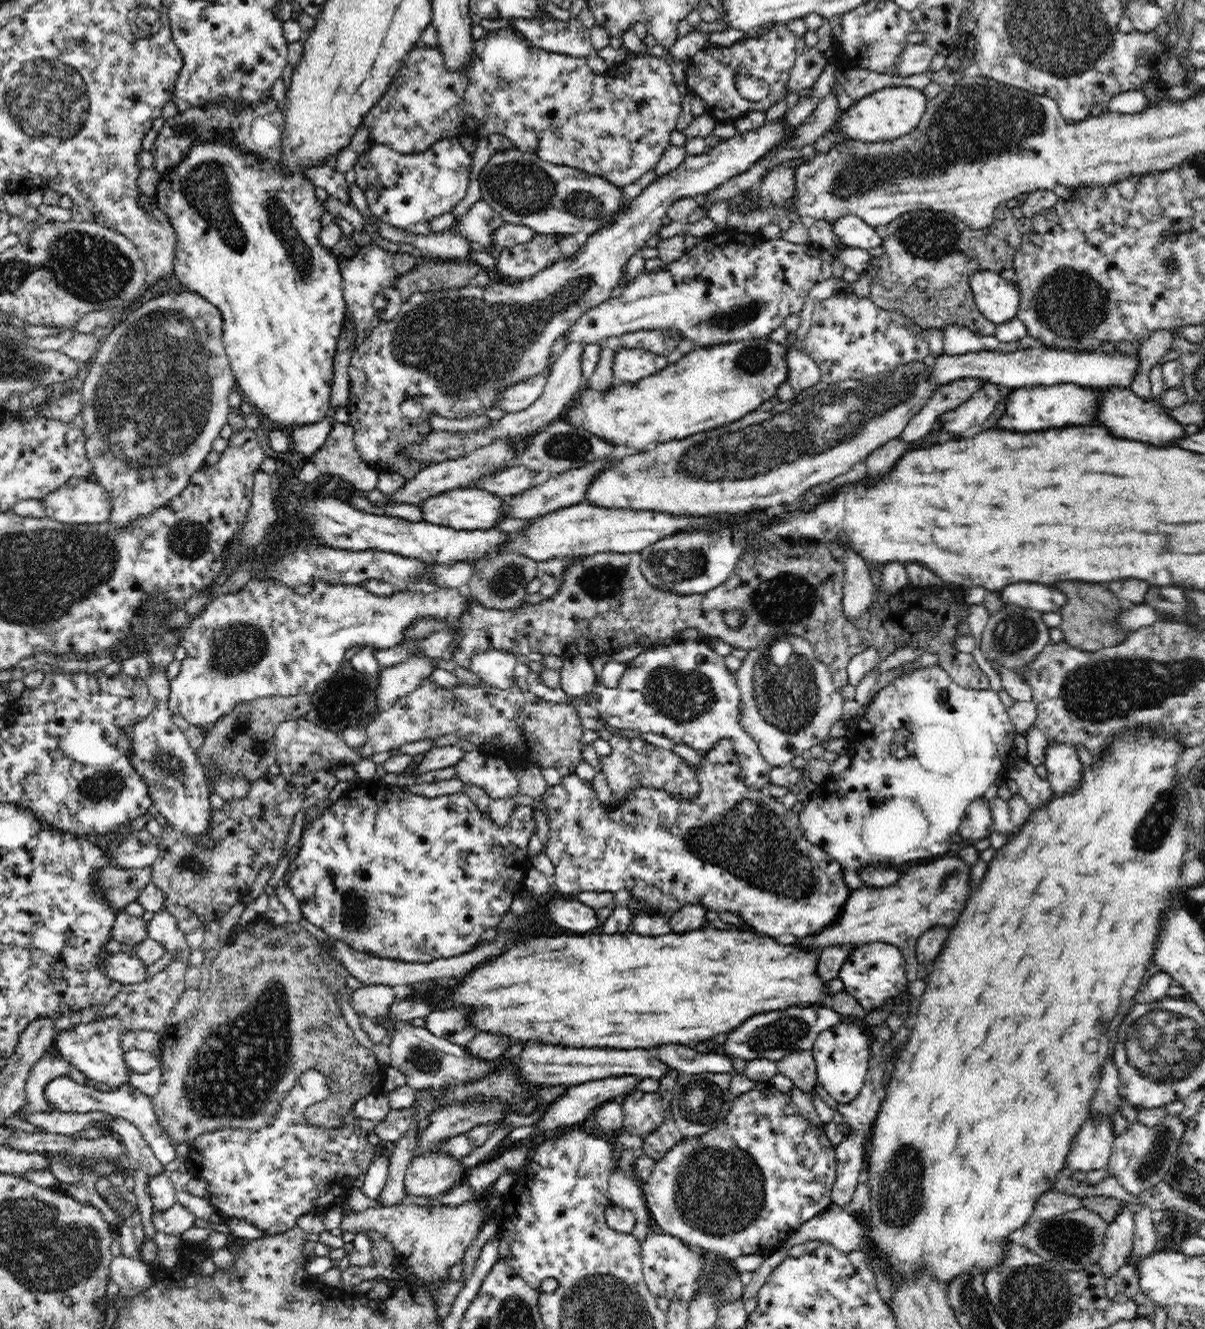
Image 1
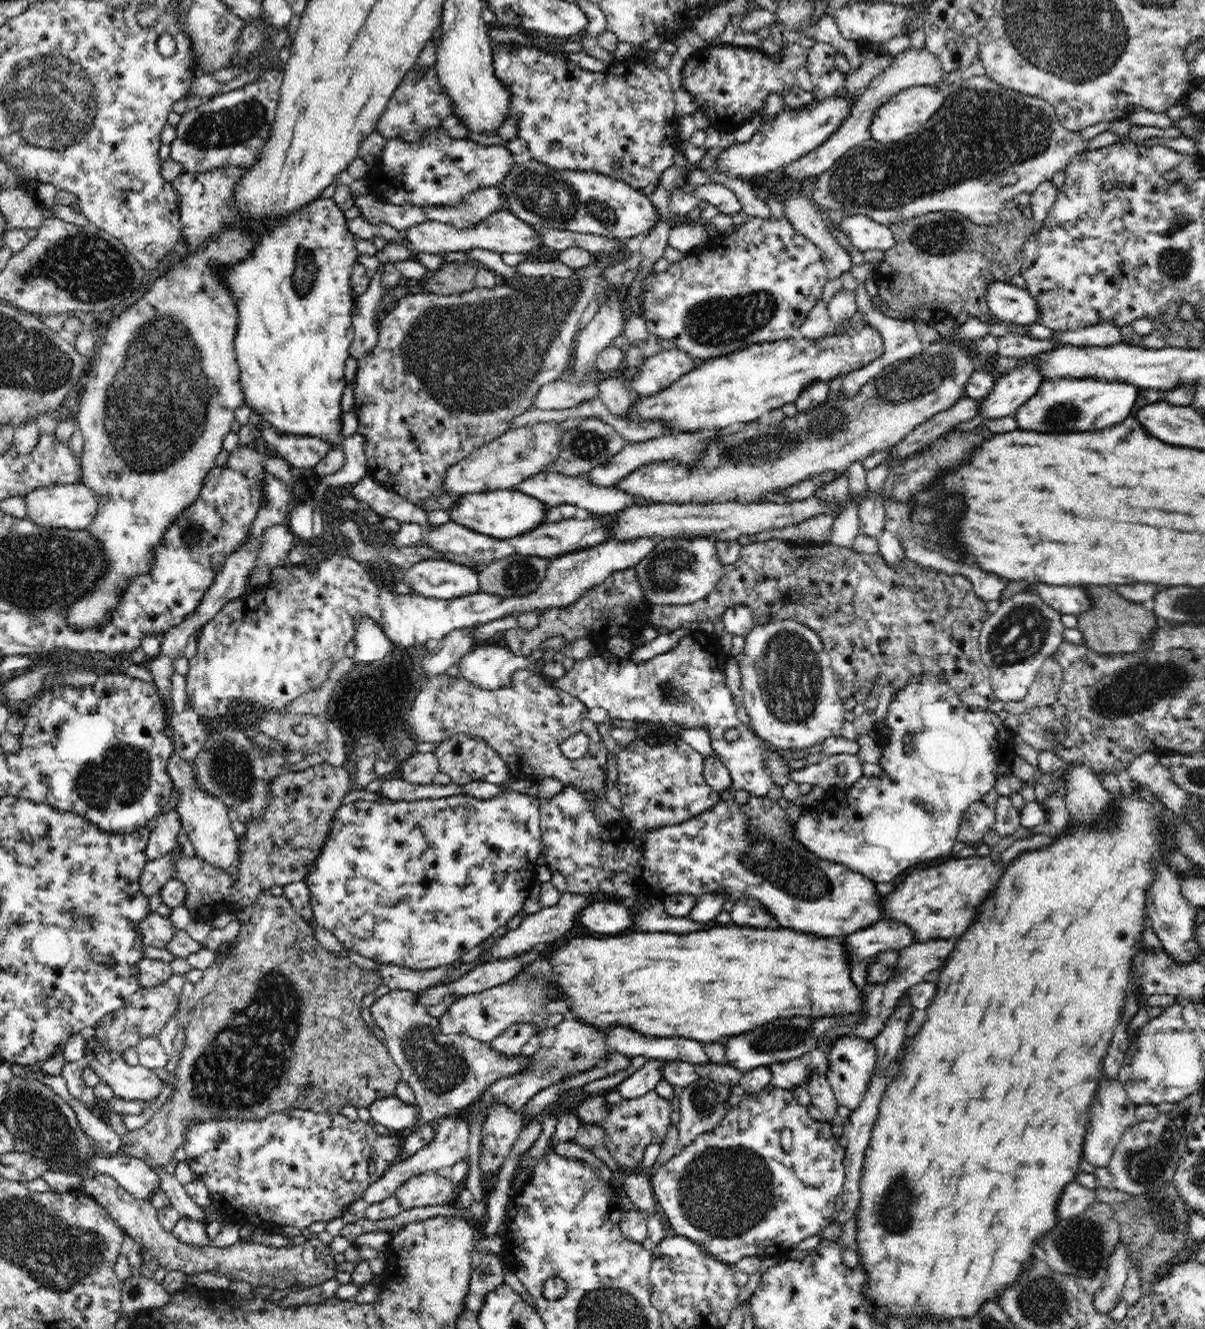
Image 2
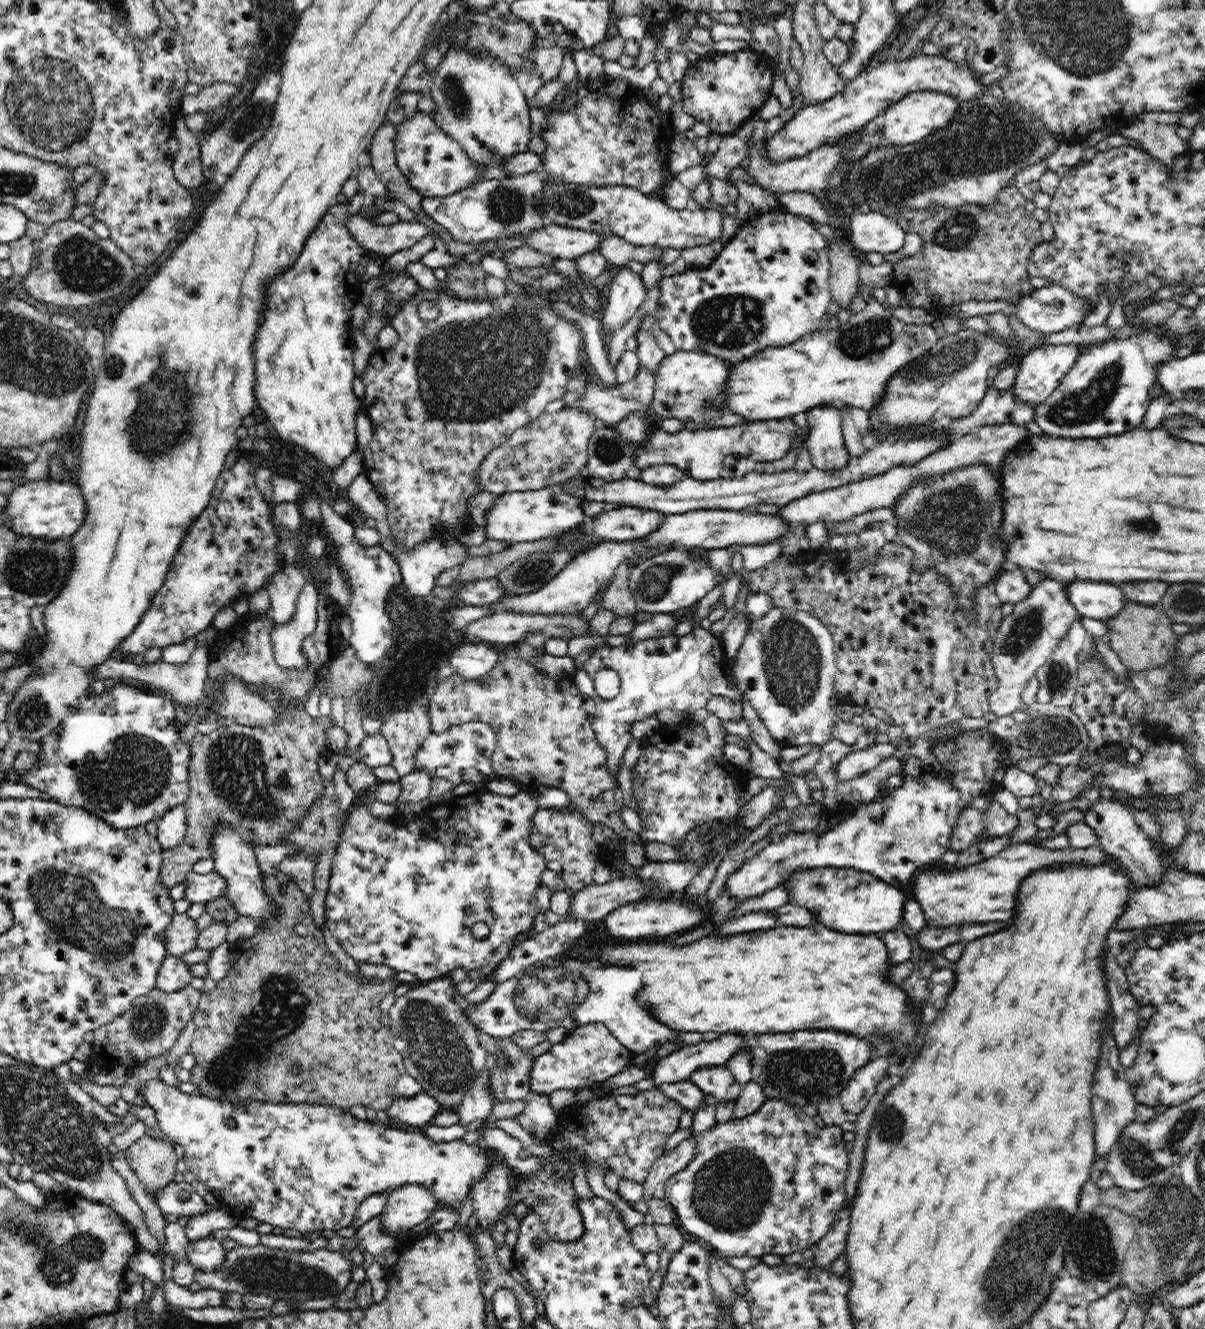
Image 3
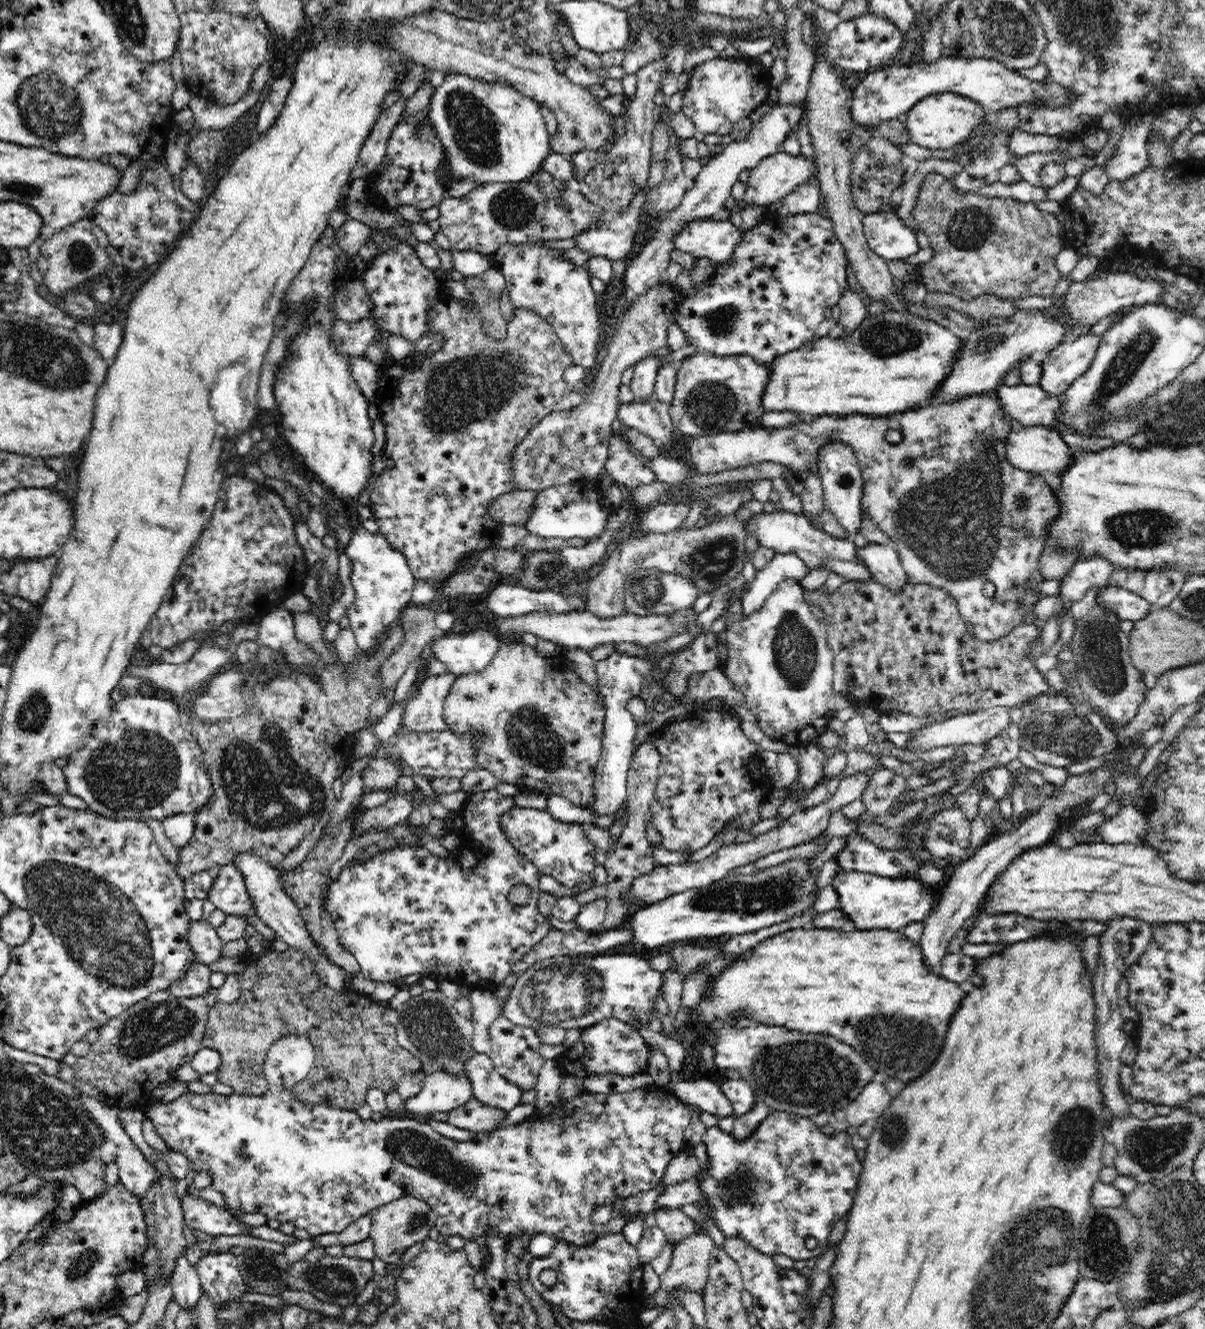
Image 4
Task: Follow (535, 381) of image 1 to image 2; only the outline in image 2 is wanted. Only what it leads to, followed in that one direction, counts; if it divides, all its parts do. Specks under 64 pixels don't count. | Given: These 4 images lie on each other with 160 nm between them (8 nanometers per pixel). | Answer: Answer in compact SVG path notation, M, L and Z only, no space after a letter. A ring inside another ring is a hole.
M560 378L539 388L534 407L538 410L562 410L576 406L583 400L594 398L598 391L597 383L586 382L576 385Z

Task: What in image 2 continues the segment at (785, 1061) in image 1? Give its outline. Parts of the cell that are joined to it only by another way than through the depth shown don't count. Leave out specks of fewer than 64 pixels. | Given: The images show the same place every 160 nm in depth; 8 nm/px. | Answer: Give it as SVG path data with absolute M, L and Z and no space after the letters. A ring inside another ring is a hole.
M812 1075L806 1088L812 1098L811 1104L822 1113L823 1121L836 1125L843 1123L844 1118L837 1114L839 1103L836 1101L834 1091L824 1075Z

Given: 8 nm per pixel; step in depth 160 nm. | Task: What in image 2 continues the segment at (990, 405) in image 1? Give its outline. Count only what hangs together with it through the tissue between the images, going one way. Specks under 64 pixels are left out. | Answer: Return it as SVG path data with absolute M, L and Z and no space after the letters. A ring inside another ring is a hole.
M1026 362L1008 374L997 376L992 390L981 399L979 415L983 419L1000 419L1014 415L1036 394L1045 378L1035 362Z

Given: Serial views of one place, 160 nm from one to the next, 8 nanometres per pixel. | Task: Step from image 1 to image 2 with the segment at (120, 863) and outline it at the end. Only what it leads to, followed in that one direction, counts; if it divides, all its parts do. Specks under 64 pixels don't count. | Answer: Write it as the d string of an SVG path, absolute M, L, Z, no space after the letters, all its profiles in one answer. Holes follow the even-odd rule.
M175 808L164 813L162 818L158 818L157 825L154 830L151 830L148 839L147 860L156 860L157 857L164 856L176 847L177 836L182 828L182 817Z

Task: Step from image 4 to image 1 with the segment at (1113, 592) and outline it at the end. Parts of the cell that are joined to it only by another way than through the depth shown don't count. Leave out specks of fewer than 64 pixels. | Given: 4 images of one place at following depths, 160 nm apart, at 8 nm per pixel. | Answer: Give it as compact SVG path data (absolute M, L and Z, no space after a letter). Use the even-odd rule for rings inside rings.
M1037 582L1009 584L999 591L1004 605L1016 604L1020 608L1030 608L1038 612L1060 612L1067 603L1066 595L1050 585Z

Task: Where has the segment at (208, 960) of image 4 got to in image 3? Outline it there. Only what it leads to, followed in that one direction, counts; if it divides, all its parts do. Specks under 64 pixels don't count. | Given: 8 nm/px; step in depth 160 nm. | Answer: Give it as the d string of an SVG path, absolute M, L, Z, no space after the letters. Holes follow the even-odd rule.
M186 913L172 915L165 932L167 954L180 957L181 954L197 948L196 937L199 932L200 930L196 930L195 920Z

